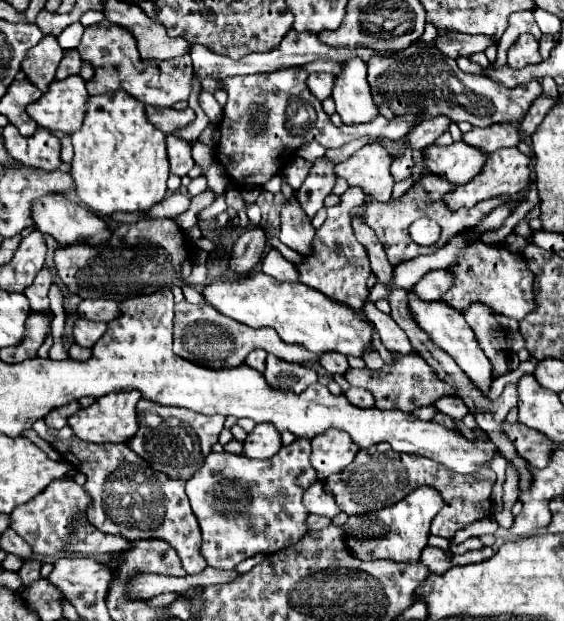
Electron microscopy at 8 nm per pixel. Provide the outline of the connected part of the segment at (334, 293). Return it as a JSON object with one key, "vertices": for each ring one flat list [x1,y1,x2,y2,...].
{"vertices":[[349,189,341,195,341,203,327,209,325,223,317,229,313,239,313,251,303,257,303,261,297,265,299,281,323,291,325,295,333,297,339,303,349,305,351,309,361,309,365,303,367,291,367,277,371,275,369,259,365,253,365,247,355,239,351,229,351,217,349,211,365,201,365,195,361,189]]}

